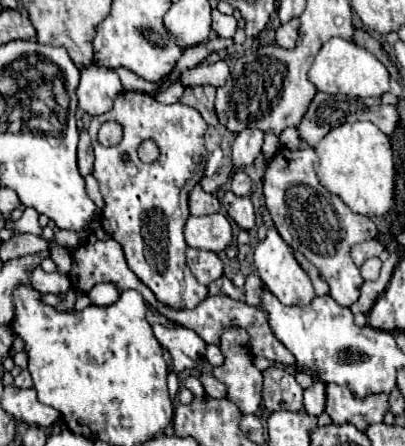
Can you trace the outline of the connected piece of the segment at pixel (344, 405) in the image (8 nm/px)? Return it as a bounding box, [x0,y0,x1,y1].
[325,384,389,430]

